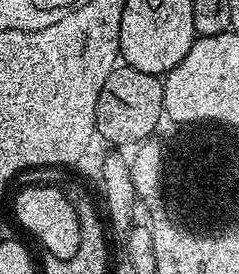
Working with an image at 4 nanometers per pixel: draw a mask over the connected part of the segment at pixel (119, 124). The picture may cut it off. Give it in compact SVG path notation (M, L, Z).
M126 64L116 65L115 70L109 72L109 77L101 88L101 96L97 96L95 133L100 139L104 138L111 148L135 148L154 135L151 133L164 118L163 78L160 75L137 72L137 68Z

